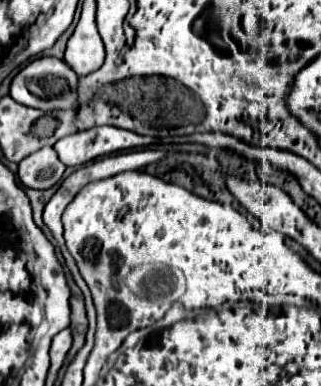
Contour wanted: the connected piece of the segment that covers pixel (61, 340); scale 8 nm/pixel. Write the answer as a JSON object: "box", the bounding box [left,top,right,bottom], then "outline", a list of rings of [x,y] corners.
{"box":[49,328,71,370],"outline":[[[65,328],[59,334],[55,334],[51,342],[51,368],[49,370],[59,370],[63,366],[63,360],[69,348],[71,348],[71,330]]]}

